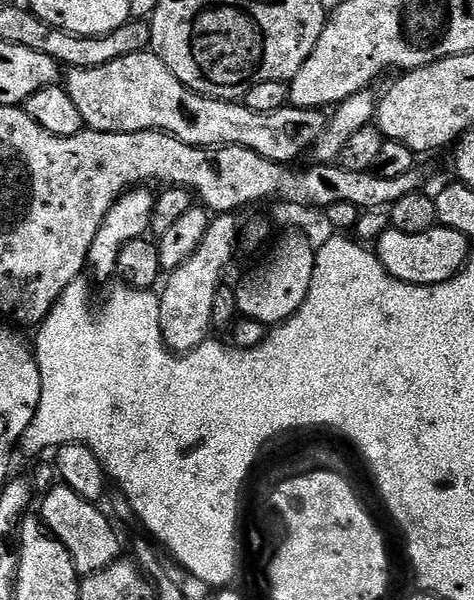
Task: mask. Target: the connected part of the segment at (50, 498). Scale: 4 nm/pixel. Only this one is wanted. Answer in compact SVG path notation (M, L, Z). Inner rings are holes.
M62 485L52 486L46 493L48 495L43 499L43 523L55 534L52 536L65 545L80 577L97 573L120 558L119 535L111 528L110 521L98 511L100 508L96 504Z

